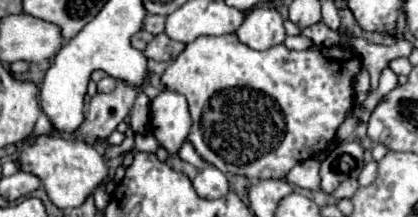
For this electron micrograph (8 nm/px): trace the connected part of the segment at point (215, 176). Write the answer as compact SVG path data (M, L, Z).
M208 166L198 172L198 176L192 180L194 190L200 198L206 200L216 200L228 194L228 178L214 166Z

